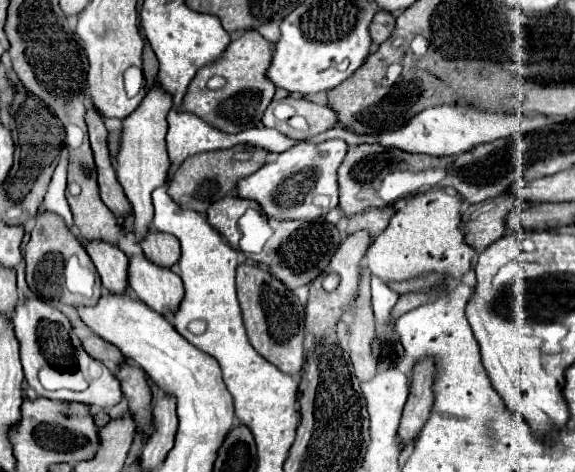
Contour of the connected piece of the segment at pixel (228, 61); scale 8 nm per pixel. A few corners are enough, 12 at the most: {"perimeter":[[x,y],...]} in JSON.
{"perimeter":[[257,31],[201,67],[183,97],[223,133],[261,125],[275,85]]}

